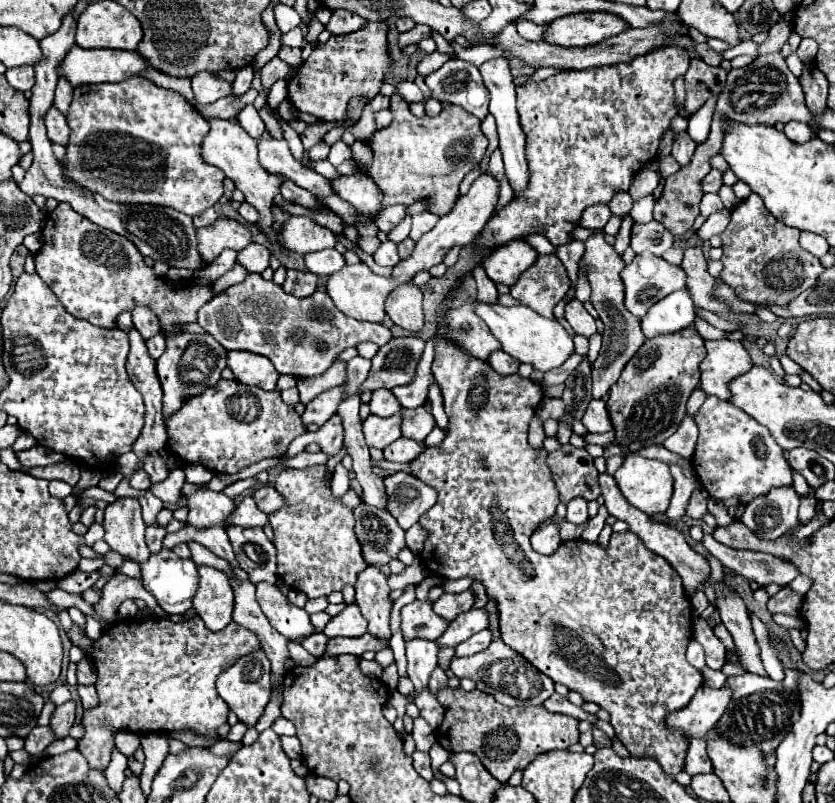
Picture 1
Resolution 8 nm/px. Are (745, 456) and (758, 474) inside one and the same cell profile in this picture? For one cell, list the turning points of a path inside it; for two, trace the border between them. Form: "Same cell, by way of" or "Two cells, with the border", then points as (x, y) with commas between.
Same cell, by way of (752, 467)

